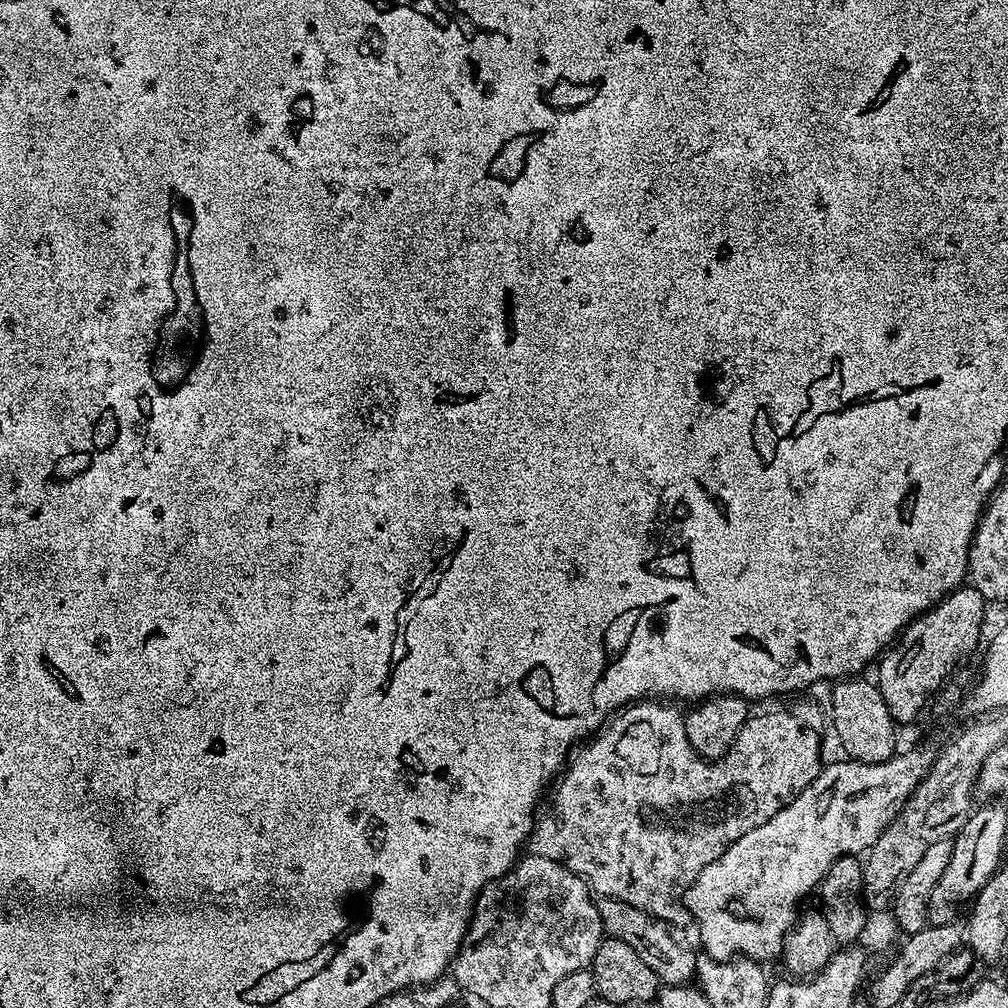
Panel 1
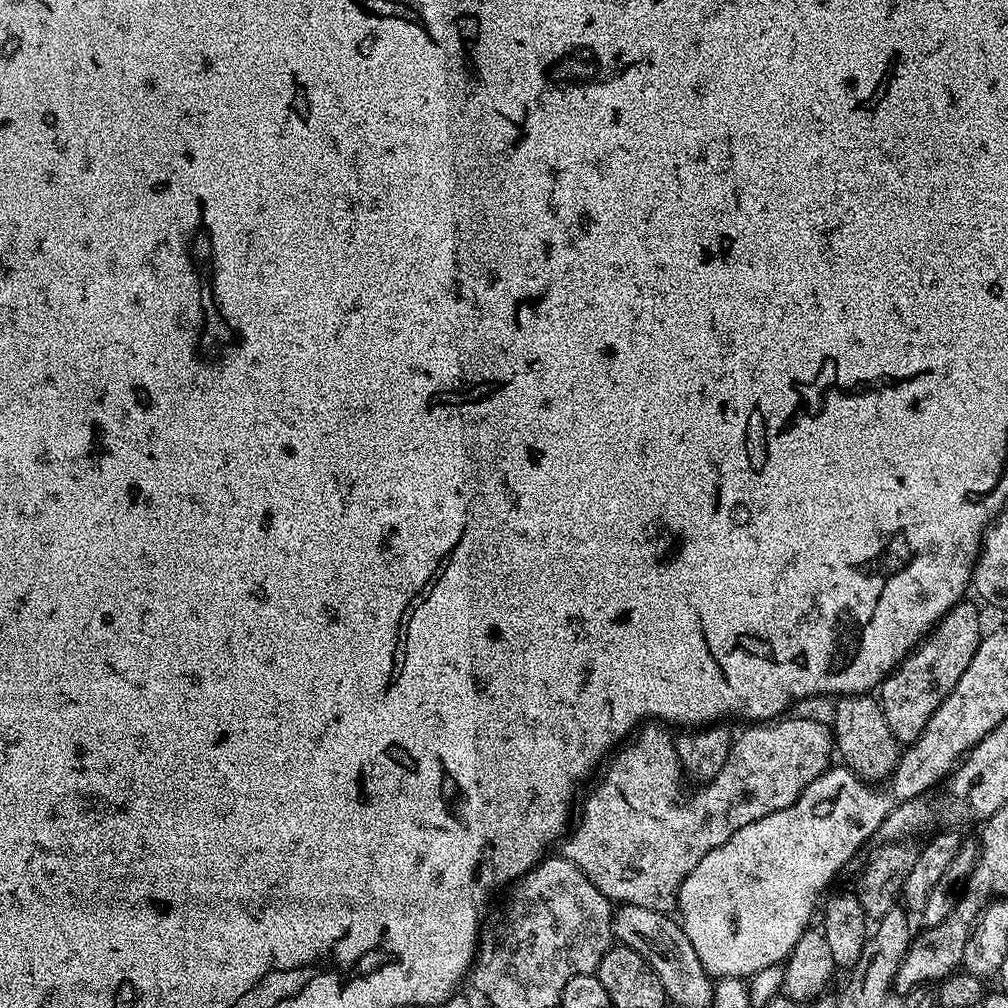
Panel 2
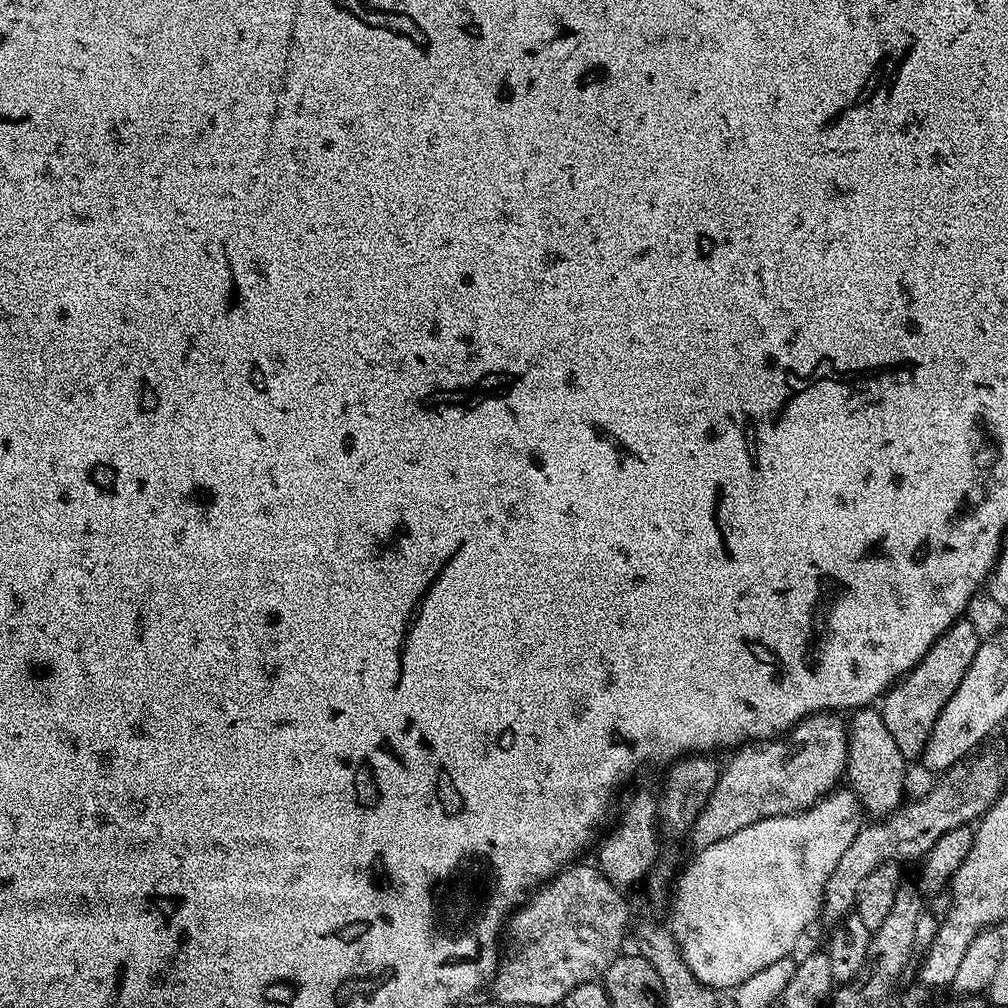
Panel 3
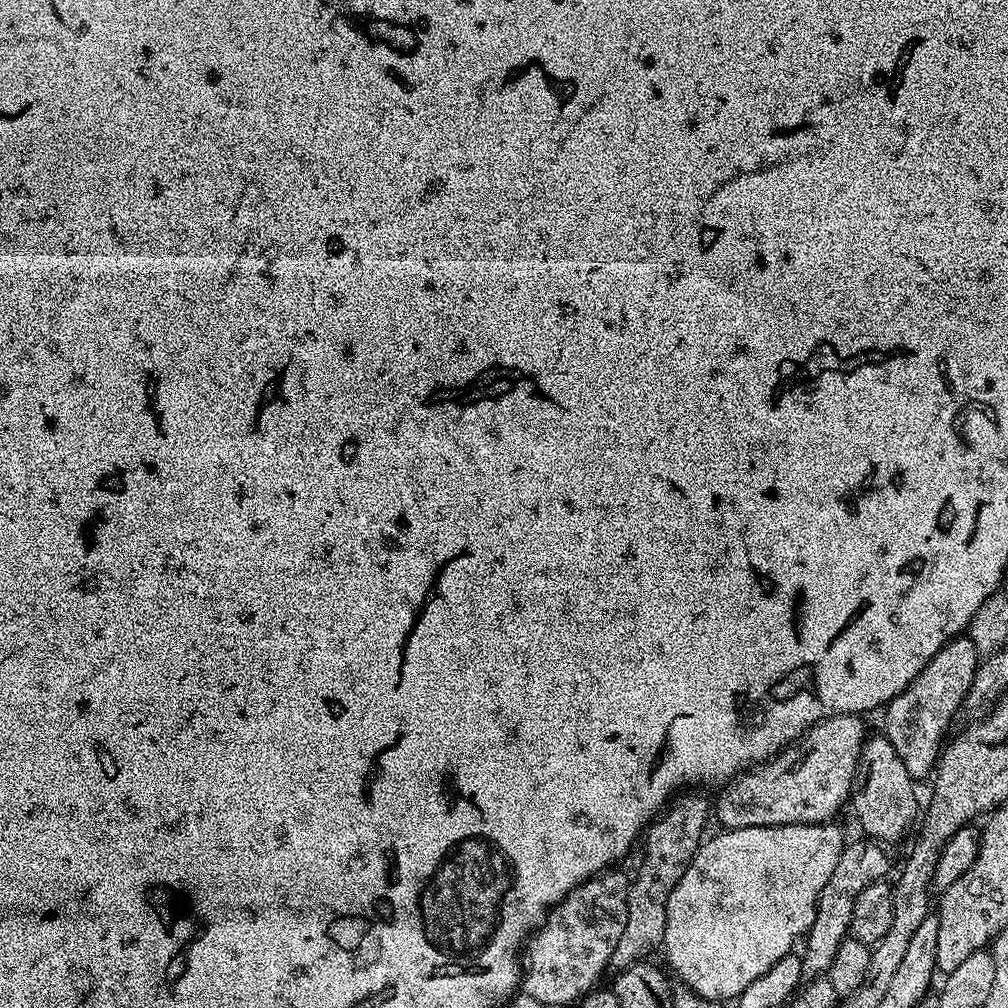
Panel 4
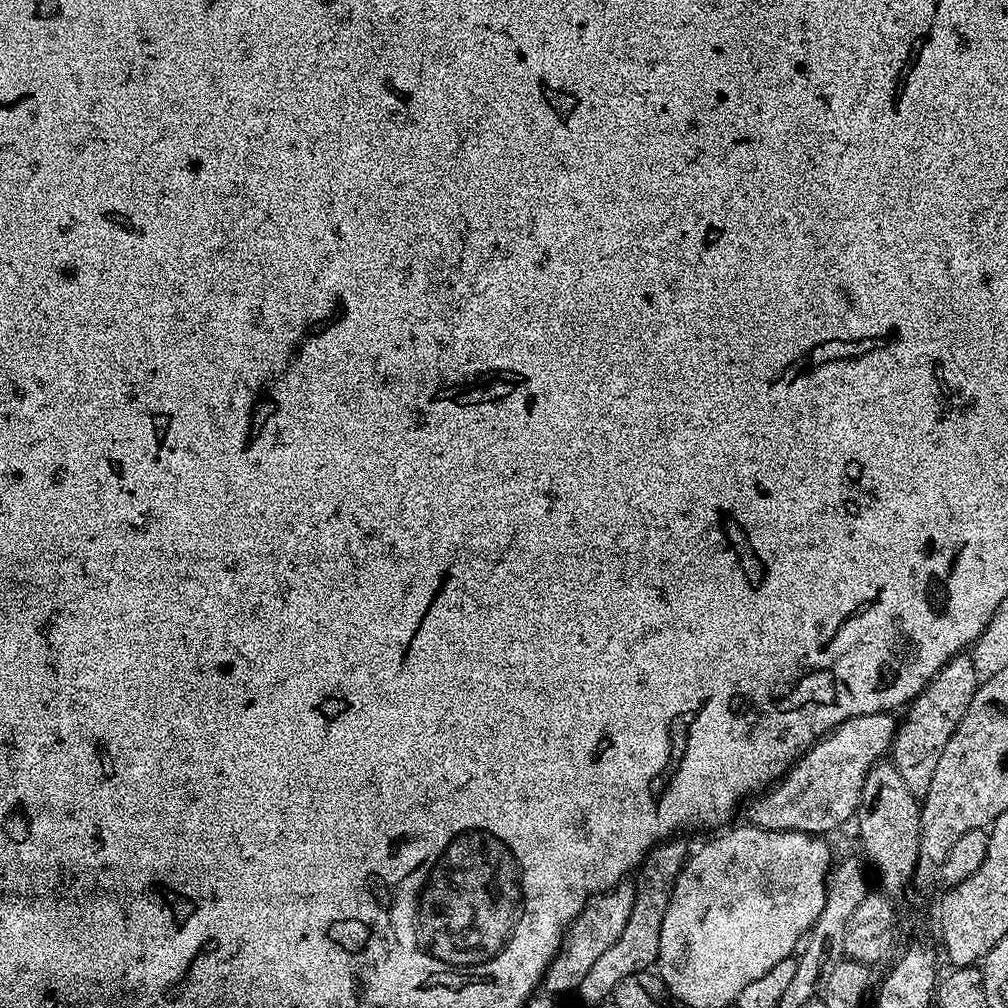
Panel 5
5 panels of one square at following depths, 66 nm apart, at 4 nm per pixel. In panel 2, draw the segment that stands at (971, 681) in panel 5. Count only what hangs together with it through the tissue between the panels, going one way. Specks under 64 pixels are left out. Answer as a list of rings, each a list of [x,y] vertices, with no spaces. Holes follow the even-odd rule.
[[[965,598],[947,612],[931,632],[908,653],[907,658],[893,668],[888,676],[878,685],[878,699],[882,706],[882,714],[886,714],[886,723],[890,726],[890,734],[894,734],[901,746],[914,743],[918,734],[926,730],[926,722],[946,702],[950,690],[958,686],[958,678],[962,678],[962,670],[970,666],[970,658],[974,658],[974,650],[978,650],[982,639],[979,630],[979,612],[977,605]]]

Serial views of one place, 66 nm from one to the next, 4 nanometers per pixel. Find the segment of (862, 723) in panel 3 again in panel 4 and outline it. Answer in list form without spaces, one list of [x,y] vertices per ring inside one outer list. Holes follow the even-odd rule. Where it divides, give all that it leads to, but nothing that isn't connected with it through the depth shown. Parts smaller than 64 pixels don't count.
[[[877,734],[869,735],[862,747],[860,747],[860,757],[856,767],[856,779],[852,786],[850,797],[850,808],[856,811],[856,820],[860,823],[860,828],[865,837],[876,842],[883,842],[885,845],[892,844],[895,840],[900,840],[908,832],[908,827],[912,823],[915,825],[918,820],[918,808],[916,812],[916,788],[911,774],[906,770],[902,758],[898,758],[898,750],[889,742],[887,736]]]

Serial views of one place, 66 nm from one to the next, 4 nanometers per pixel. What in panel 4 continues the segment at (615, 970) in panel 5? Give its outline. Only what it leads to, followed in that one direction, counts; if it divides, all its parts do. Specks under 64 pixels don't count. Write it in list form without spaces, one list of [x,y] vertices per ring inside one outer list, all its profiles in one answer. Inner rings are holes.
[[[692,790],[687,794],[677,795],[646,829],[642,840],[644,857],[636,868],[636,877],[631,877],[628,886],[626,930],[622,930],[622,938],[618,938],[614,946],[611,962],[613,969],[629,968],[630,965],[651,957],[648,955],[655,948],[657,951],[661,947],[666,930],[666,906],[670,902],[670,894],[674,894],[678,878],[686,874],[686,866],[690,866],[694,854],[700,849],[708,820],[710,824],[710,800],[696,792],[699,791]]]

